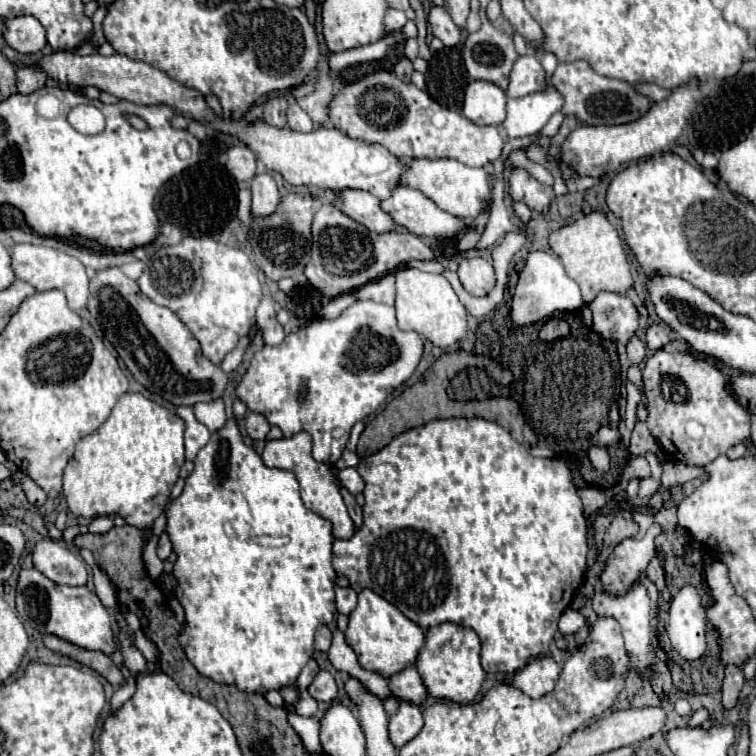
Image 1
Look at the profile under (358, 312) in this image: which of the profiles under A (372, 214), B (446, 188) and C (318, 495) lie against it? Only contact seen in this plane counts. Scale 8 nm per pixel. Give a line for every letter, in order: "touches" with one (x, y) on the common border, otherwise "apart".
A: apart
B: apart
C: touches (311, 446)

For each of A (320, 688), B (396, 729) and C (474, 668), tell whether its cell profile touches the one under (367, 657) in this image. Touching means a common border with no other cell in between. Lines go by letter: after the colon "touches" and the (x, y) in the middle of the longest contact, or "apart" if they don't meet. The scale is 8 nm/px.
A: apart
B: apart
C: touches (421, 648)

